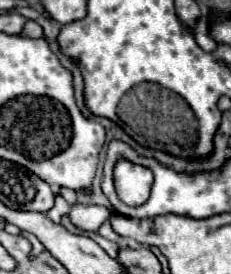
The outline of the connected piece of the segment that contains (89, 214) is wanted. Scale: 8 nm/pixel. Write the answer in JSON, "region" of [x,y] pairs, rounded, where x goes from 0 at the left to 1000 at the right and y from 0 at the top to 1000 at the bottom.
{"region":[[[312,745],[294,766],[294,796],[346,839],[424,839],[476,788],[476,766],[450,752],[381,752],[381,745]]]}

